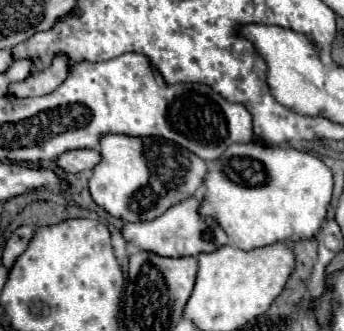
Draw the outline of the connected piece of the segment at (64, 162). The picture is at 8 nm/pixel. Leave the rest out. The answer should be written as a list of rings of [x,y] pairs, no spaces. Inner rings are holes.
[[[75,149],[75,151],[65,151],[57,163],[61,169],[69,173],[81,173],[81,171],[91,171],[97,163],[101,161],[101,153],[95,149]]]

